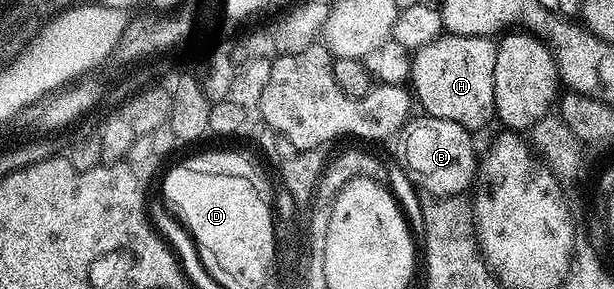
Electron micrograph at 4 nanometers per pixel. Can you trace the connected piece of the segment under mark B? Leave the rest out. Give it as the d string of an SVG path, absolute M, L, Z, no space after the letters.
M426 115L412 116L397 134L400 157L398 160L403 169L410 174L414 184L424 192L466 194L472 188L477 172L477 154L472 134L472 130L461 127L461 123L453 123L453 119Z

